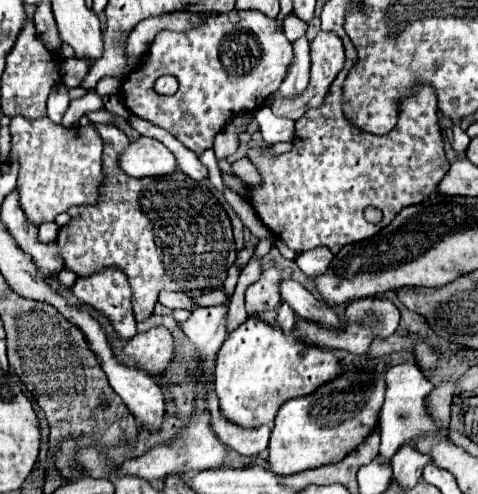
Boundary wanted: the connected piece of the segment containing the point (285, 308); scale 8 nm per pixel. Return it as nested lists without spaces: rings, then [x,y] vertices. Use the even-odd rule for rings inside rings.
[[[281,303],[279,315],[277,315],[277,325],[289,333],[295,327],[295,323],[297,323],[297,313],[293,313],[293,309],[289,305]]]

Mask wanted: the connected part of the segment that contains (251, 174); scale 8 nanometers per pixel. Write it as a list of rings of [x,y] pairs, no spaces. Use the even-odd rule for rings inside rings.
[[[239,159],[231,167],[233,167],[235,175],[245,179],[249,185],[261,185],[261,175],[257,173],[257,167],[253,163],[249,163],[247,159]]]

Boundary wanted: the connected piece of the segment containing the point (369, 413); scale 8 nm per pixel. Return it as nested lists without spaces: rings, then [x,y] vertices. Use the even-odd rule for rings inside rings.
[[[373,373],[373,397],[369,397],[369,401],[365,401],[365,405],[361,405],[361,409],[357,409],[357,417],[345,417],[345,421],[341,421],[341,425],[317,425],[317,421],[313,421],[313,397],[309,397],[309,395],[287,401],[279,409],[279,413],[275,417],[275,427],[271,431],[269,459],[267,459],[269,469],[275,475],[293,475],[293,473],[321,467],[327,463],[337,463],[349,451],[359,447],[377,425],[379,409],[381,409],[383,395],[385,395],[383,377],[385,377],[385,373],[381,373],[381,375]]]

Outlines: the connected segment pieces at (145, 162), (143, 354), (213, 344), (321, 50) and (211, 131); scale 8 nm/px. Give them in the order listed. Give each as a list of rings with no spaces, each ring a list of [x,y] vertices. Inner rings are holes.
[[[139,137],[129,143],[125,153],[119,157],[119,167],[129,177],[149,177],[149,175],[169,175],[177,171],[173,153],[159,141],[151,137]]]
[[[153,327],[151,331],[137,333],[133,339],[129,339],[123,351],[147,373],[161,375],[171,365],[173,337],[165,327]]]
[[[227,303],[195,309],[191,317],[179,323],[179,329],[203,357],[205,379],[213,379],[213,363],[227,337]]]
[[[319,31],[311,43],[311,79],[309,89],[297,97],[297,101],[273,101],[271,111],[277,117],[299,119],[305,111],[319,107],[329,91],[329,85],[343,69],[345,49],[335,33]]]
[[[231,11],[223,15],[201,15],[201,25],[185,31],[159,31],[149,51],[139,59],[137,67],[123,79],[121,83],[121,101],[127,109],[169,131],[177,141],[181,141],[187,149],[201,155],[205,149],[213,147],[213,139],[223,127],[241,111],[257,111],[265,105],[271,93],[275,93],[281,81],[287,75],[287,69],[293,61],[293,47],[285,39],[283,31],[277,29],[275,19],[263,15],[261,11]],[[161,75],[175,75],[179,79],[179,91],[171,97],[157,95],[153,85]]]

